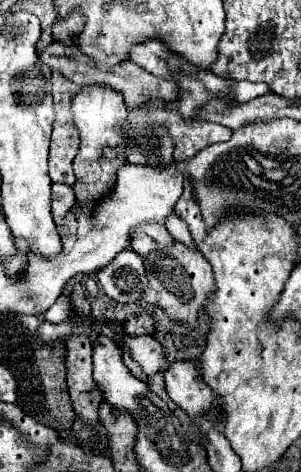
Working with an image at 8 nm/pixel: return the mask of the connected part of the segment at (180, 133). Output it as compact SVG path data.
M171 112L167 128L175 140L175 160L179 162L193 158L209 144L231 138L231 130L223 125L203 120L181 120L175 112Z

